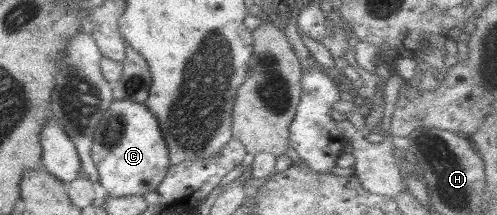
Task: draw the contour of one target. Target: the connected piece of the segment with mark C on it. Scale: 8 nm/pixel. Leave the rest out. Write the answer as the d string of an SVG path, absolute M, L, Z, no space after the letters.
M113 99L94 131L91 157L97 168L98 183L115 197L149 193L162 182L171 164L155 114L145 103L132 99Z

